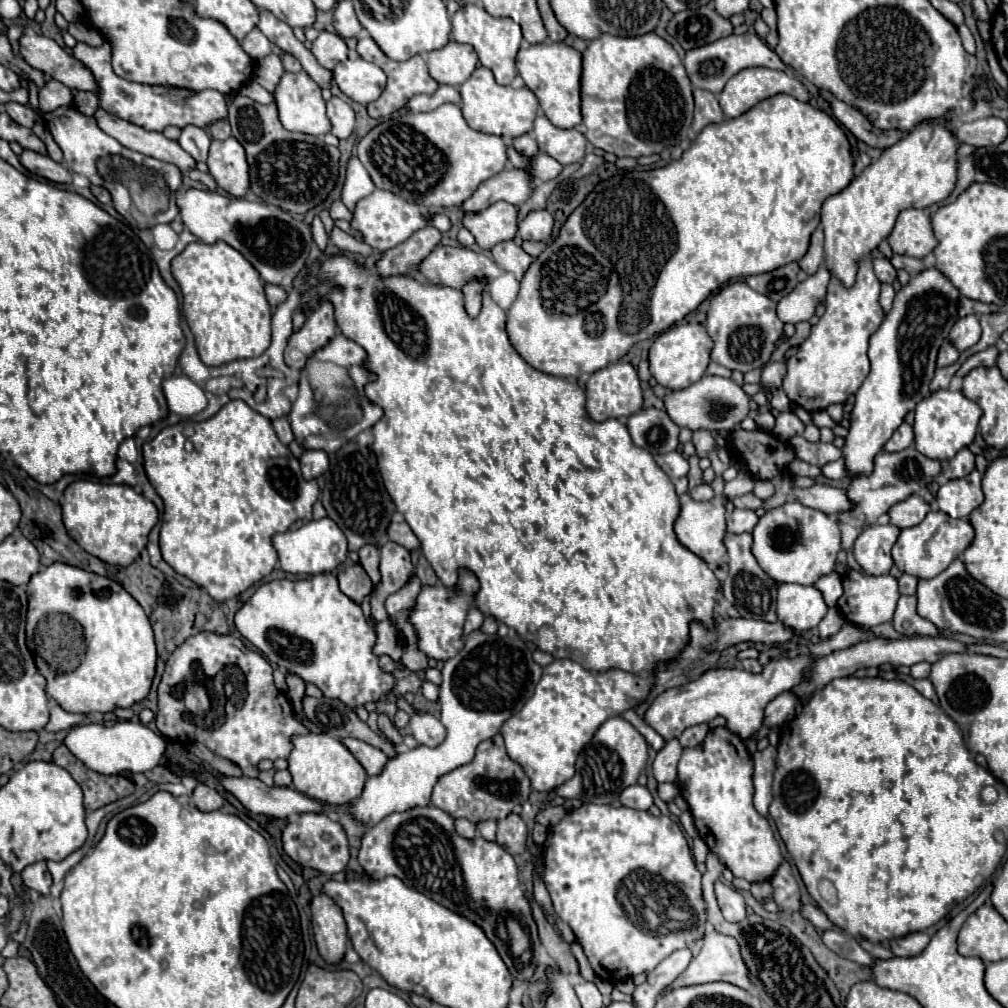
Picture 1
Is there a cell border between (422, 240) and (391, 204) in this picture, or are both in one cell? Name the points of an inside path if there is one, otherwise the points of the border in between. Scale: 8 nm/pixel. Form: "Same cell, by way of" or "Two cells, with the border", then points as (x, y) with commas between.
Two cells, with the border (383, 254), (390, 250), (390, 248), (405, 242), (414, 232), (429, 225)

